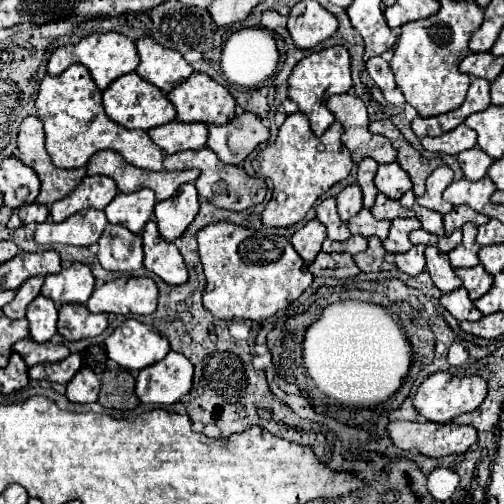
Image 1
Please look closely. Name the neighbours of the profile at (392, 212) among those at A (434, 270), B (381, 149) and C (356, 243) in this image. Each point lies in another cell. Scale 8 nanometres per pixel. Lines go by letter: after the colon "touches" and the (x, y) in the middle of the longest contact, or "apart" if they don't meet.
A: apart
B: apart
C: apart

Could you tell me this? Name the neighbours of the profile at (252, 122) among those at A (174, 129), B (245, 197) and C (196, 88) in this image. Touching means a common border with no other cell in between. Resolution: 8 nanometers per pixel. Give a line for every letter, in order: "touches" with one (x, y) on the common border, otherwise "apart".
A: touches (207, 136)
B: touches (220, 159)
C: touches (223, 124)

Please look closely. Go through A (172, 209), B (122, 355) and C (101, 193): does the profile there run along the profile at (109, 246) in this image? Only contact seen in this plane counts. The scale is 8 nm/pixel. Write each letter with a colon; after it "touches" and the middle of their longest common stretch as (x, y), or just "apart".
A: apart
B: apart
C: apart

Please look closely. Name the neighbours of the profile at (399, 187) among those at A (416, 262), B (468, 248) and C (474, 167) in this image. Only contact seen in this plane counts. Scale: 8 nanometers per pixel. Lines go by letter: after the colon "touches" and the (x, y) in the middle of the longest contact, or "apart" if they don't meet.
A: apart
B: apart
C: apart

